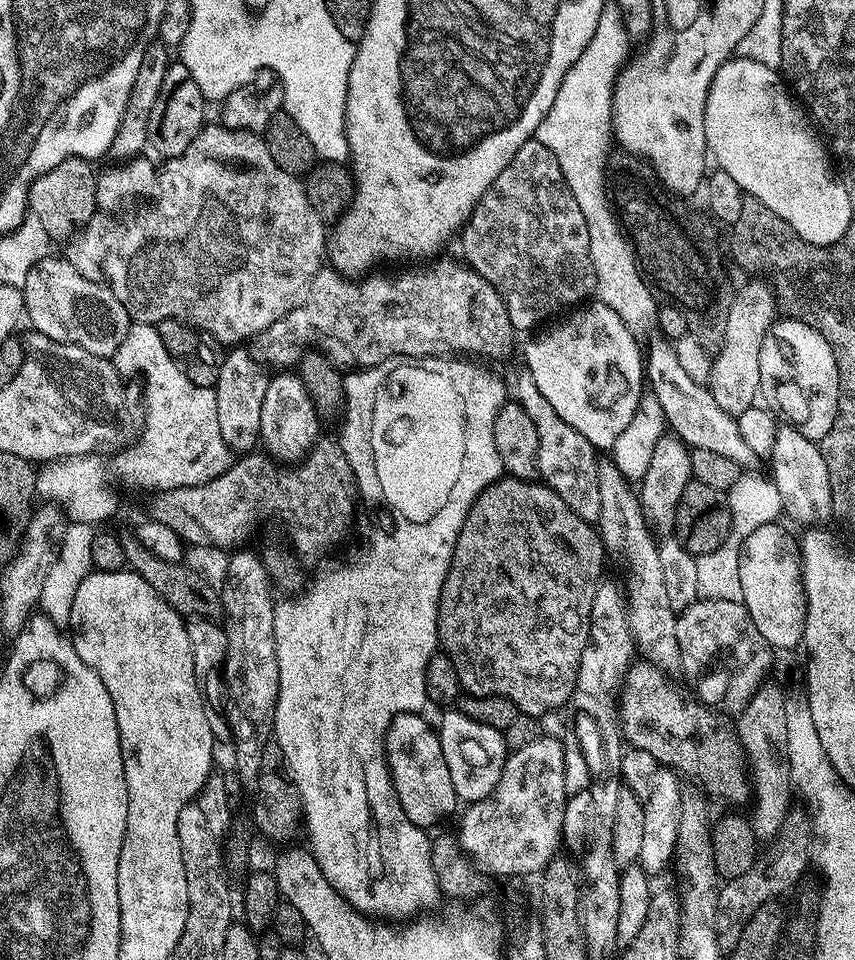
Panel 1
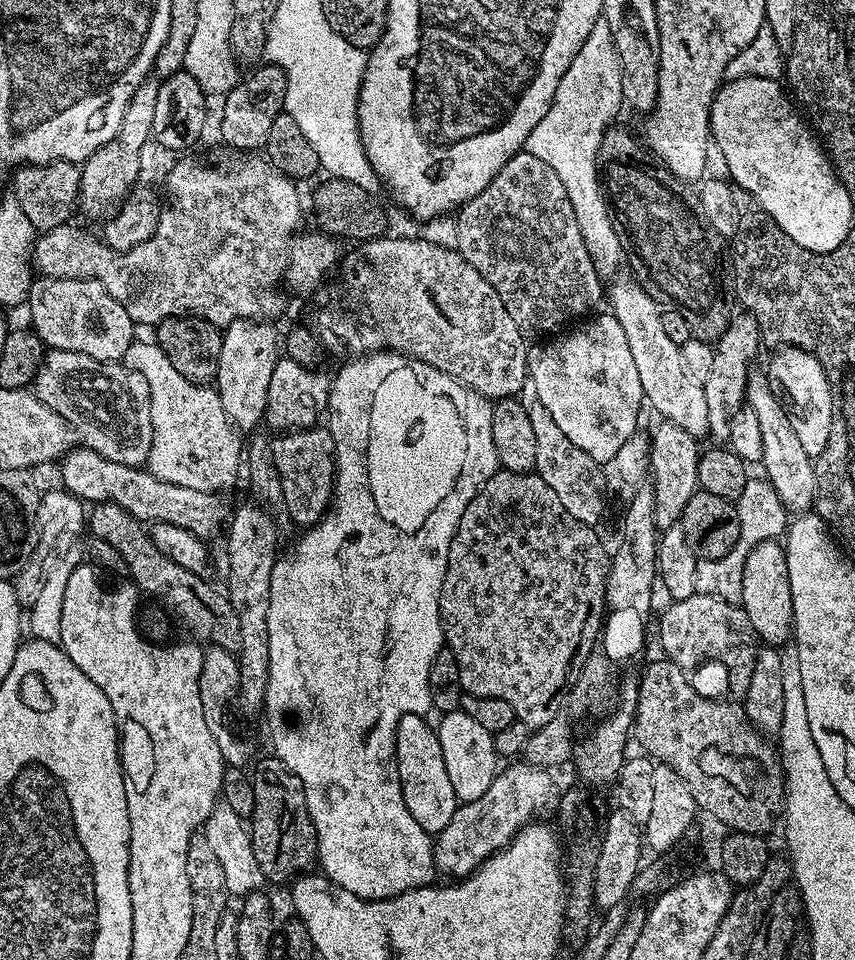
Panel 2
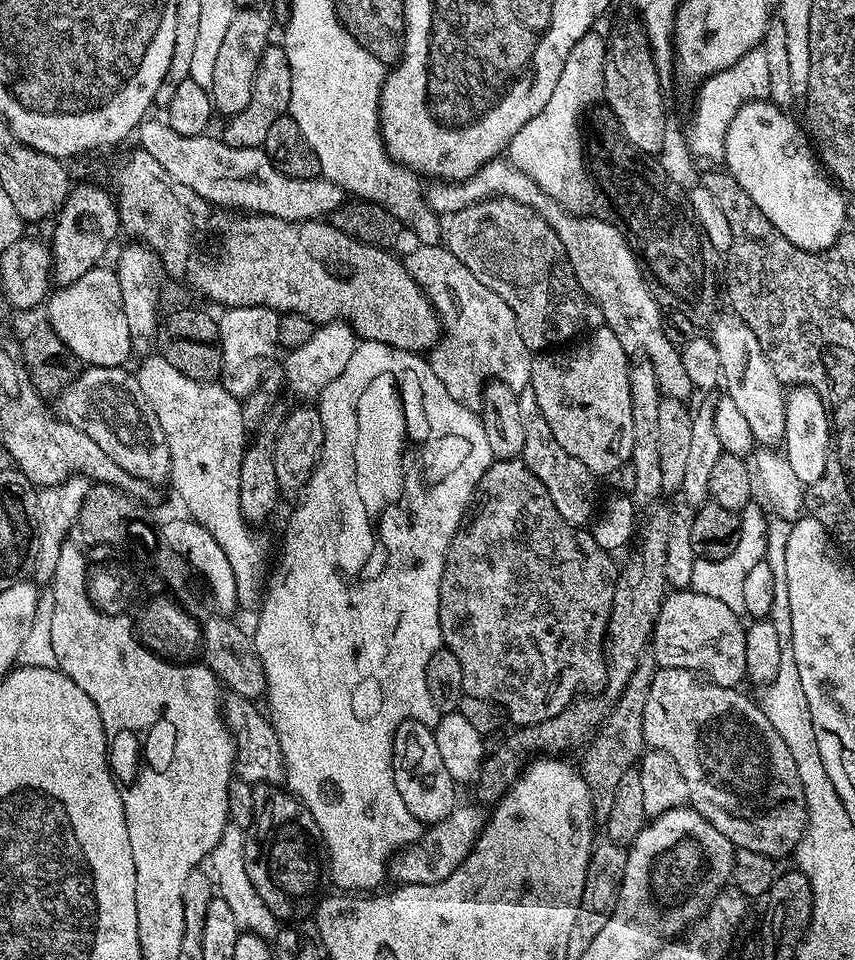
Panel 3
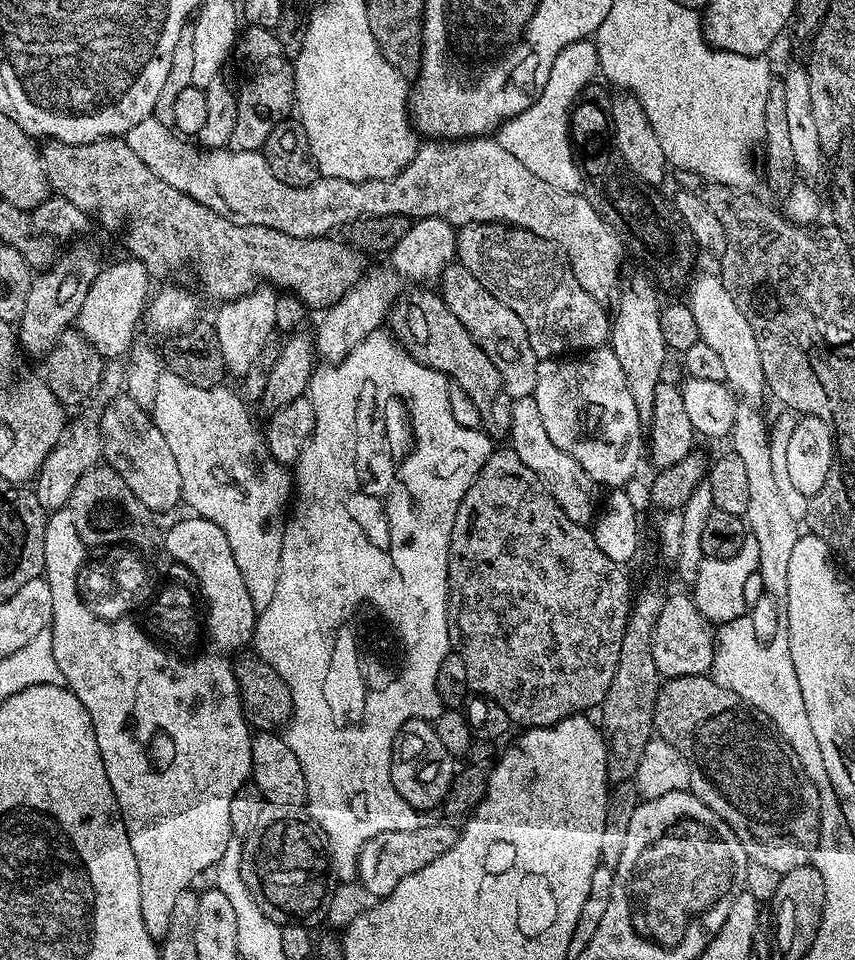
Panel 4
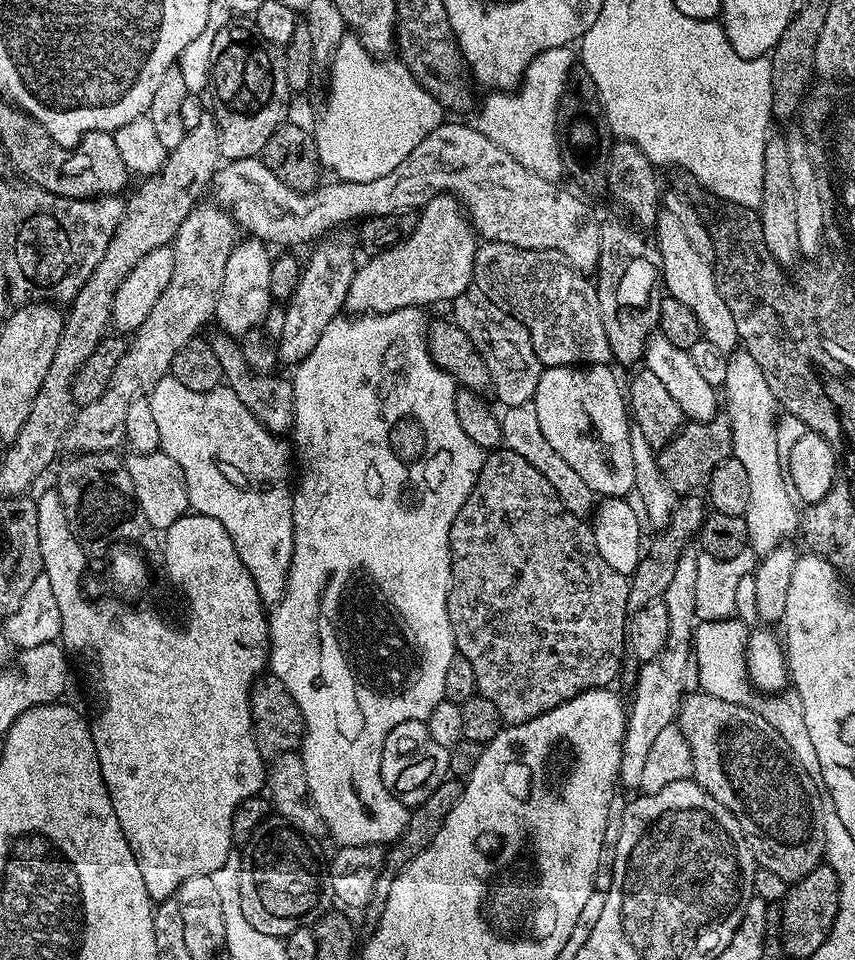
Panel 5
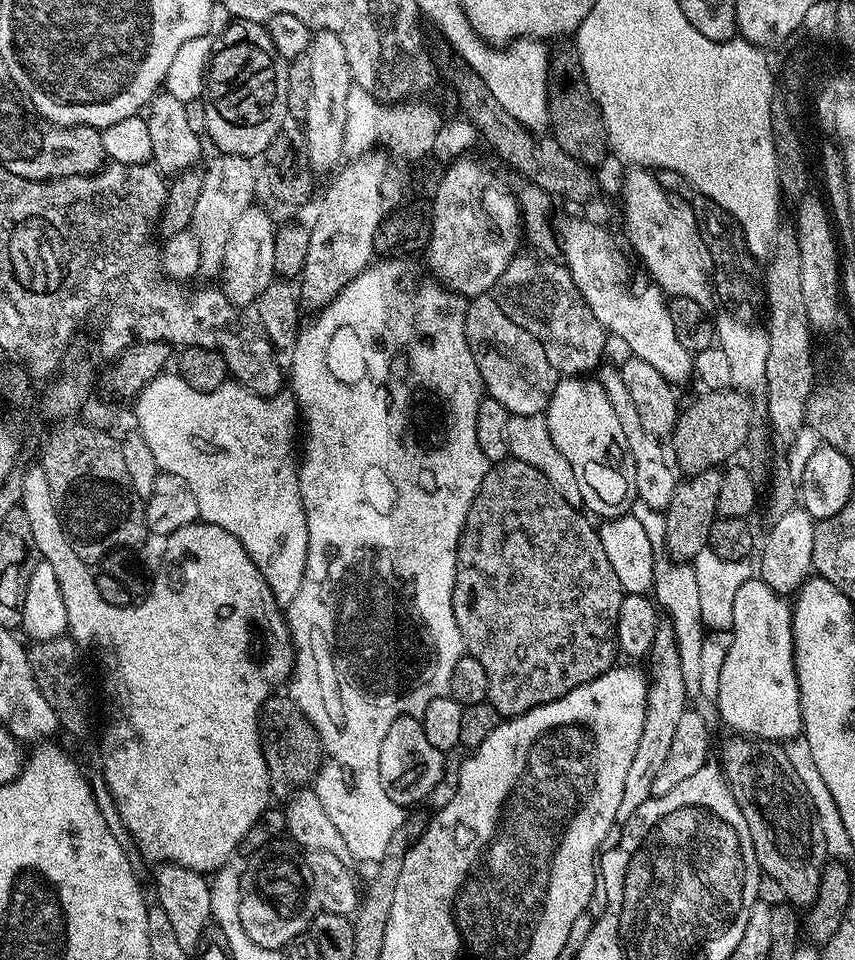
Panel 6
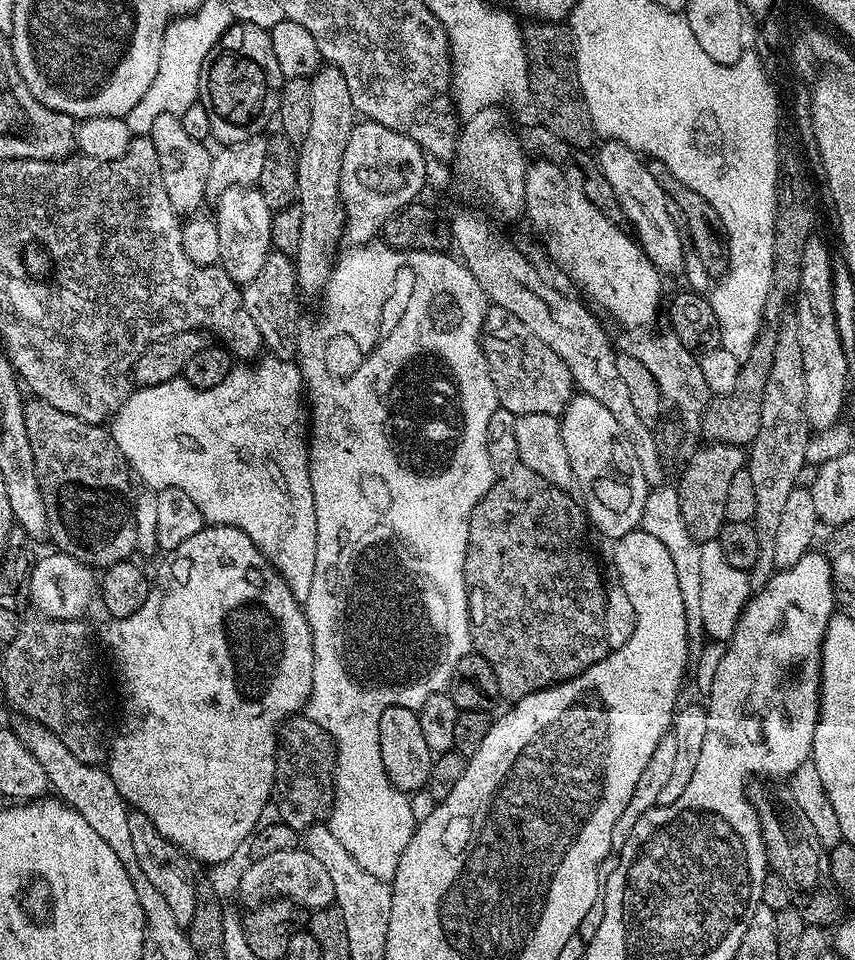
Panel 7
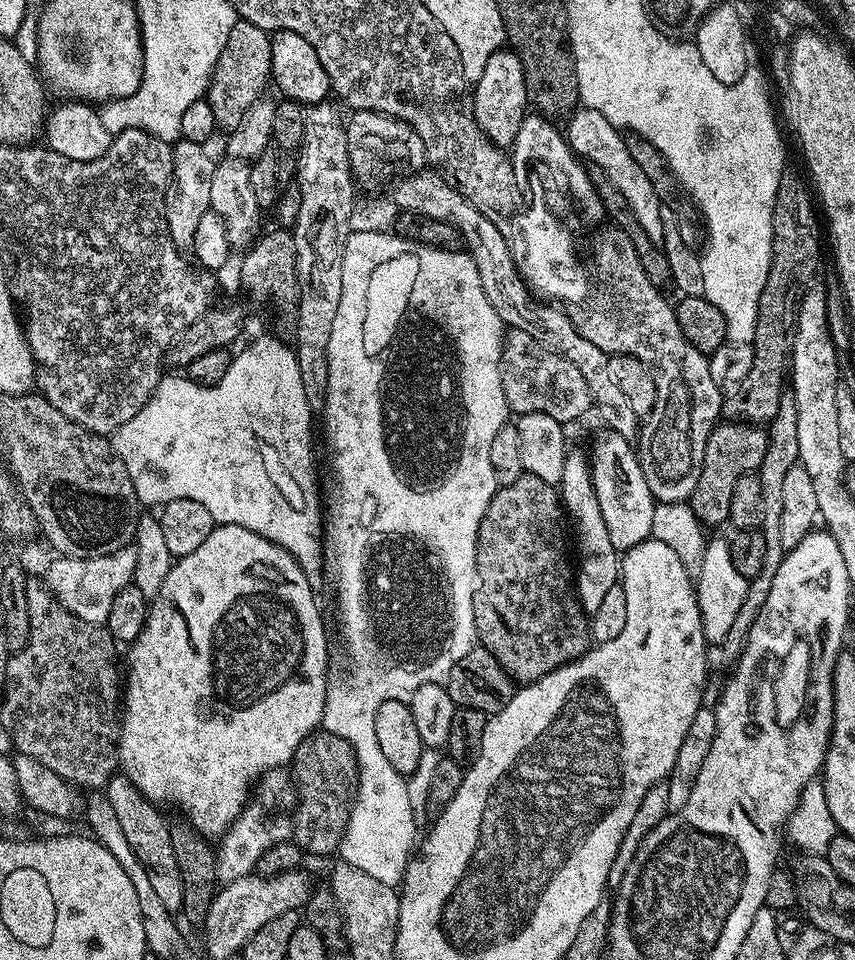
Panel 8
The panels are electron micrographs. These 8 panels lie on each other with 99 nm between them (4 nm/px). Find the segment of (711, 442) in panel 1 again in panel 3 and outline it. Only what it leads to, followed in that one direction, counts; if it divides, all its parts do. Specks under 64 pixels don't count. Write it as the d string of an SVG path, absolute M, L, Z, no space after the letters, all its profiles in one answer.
M504 158L483 164L473 176L465 180L432 182L426 188L428 207L440 218L447 218L453 212L471 204L501 196L525 204L527 208L533 208L552 227L566 250L566 258L570 262L572 273L576 275L580 289L586 293L592 304L600 308L603 323L610 330L614 330L614 334L618 334L618 342L622 342L629 354L642 354L643 359L648 360L650 366L654 366L654 378L657 379L664 396L687 401L687 396L693 395L694 389L690 377L686 375L686 369L682 367L679 347L671 344L663 334L661 305L653 289L649 288L644 280L640 262L630 250L628 239L613 224L607 224L595 214L567 212L536 185L534 178L522 174Z

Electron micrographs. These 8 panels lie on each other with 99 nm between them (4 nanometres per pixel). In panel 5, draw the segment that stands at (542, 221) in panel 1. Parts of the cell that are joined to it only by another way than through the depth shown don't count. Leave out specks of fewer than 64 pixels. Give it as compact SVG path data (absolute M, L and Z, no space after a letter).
M497 240L481 243L476 258L474 284L499 309L526 326L541 367L608 364L612 360L596 285L558 250L530 250Z

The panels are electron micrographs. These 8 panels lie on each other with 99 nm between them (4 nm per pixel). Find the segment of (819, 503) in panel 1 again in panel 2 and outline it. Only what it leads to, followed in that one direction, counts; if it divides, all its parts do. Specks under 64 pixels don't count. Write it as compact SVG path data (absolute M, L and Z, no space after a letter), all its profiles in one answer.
M753 371L748 377L746 407L754 410L758 426L762 426L763 475L774 486L778 498L782 498L789 513L803 514L813 507L817 497L816 466L813 457L808 456L806 450L802 450L802 442L798 442L794 426L790 426L787 407L774 391L771 379L763 371L760 372Z

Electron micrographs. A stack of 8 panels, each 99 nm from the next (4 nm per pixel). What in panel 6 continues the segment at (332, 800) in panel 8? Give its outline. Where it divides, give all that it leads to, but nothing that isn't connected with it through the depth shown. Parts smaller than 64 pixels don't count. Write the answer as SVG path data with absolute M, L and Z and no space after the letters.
M273 694L268 701L260 707L260 748L264 751L264 761L268 763L268 782L273 797L291 797L293 792L307 788L315 781L316 774L320 770L320 763L324 760L324 745L320 742L318 730L302 714L291 695Z

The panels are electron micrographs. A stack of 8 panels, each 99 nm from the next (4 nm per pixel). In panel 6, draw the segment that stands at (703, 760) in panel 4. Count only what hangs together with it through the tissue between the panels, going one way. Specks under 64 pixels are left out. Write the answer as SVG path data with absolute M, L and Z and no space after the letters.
M739 734L731 738L733 740L725 742L718 763L724 781L732 791L734 802L738 802L738 810L742 810L742 818L746 818L746 826L750 826L750 838L754 842L754 854L760 863L761 873L775 878L782 885L787 903L793 906L810 905L818 894L822 870L829 859L826 842L822 838L822 826L818 826L810 798L798 774L794 774L794 766L790 766L787 751L777 741L745 738Z

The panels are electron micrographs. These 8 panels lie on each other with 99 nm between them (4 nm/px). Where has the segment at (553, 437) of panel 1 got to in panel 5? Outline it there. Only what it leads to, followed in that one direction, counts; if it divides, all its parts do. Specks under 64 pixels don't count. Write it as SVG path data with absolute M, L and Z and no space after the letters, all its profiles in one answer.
M527 403L513 408L505 407L503 411L504 414L499 417L503 447L509 448L514 454L522 454L522 458L526 458L526 462L530 462L530 466L534 466L534 470L538 470L538 474L542 474L542 478L546 478L546 482L554 486L558 498L562 498L562 506L566 506L570 514L581 518L591 517L598 503L596 493L590 490L590 486L586 486L586 481L578 475L578 470L569 466L566 458L562 458L562 454L558 454L558 450L554 450L554 446L546 442L546 434L542 434L542 426L538 426L535 407Z

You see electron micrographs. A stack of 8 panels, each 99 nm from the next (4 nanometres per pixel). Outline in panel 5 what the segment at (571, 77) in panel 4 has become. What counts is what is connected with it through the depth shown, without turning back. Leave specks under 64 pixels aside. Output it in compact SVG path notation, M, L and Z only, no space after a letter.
M568 46L539 52L534 62L530 62L519 89L513 92L496 90L485 95L488 97L485 100L483 97L480 117L474 120L474 127L486 134L490 142L502 146L510 158L522 162L522 166L538 174L538 178L553 182L559 181L559 176L563 177L566 172L565 157L560 157L560 148L556 145L556 132L564 90L574 72L572 60L574 64L574 52Z

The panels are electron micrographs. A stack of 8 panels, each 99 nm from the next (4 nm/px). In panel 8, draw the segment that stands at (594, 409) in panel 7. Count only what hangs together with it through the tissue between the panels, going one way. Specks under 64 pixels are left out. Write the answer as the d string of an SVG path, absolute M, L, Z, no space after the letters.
M604 430L590 447L590 459L594 494L598 494L598 507L602 510L606 531L610 533L610 542L614 542L617 550L627 550L649 539L657 501L652 499L646 478L642 478L642 466L633 441L617 432Z

